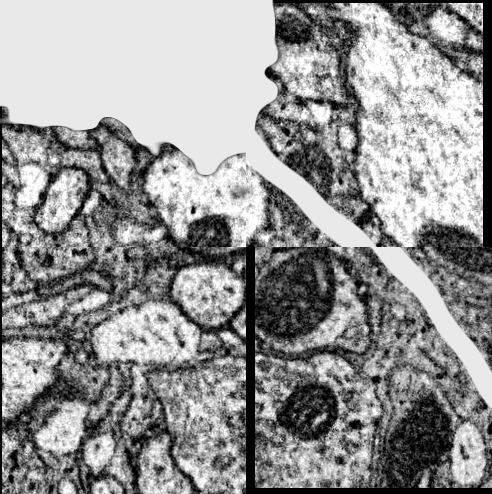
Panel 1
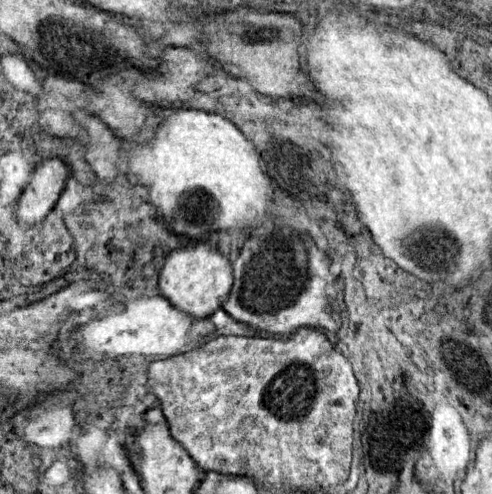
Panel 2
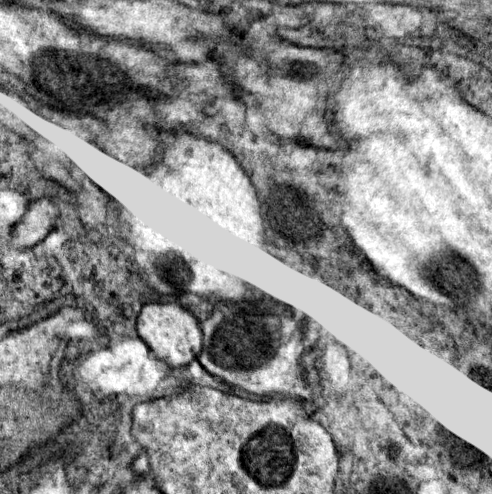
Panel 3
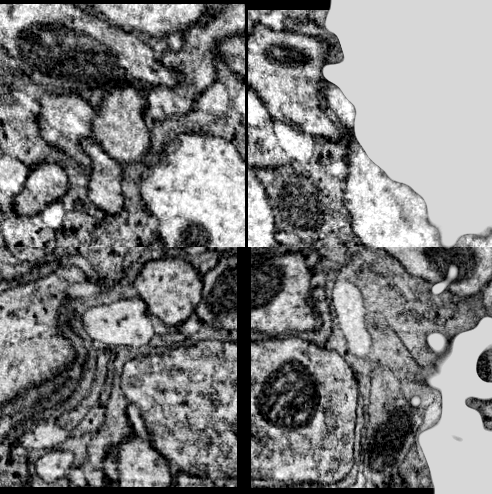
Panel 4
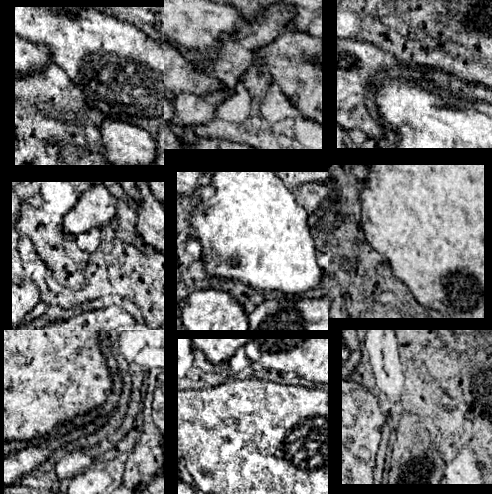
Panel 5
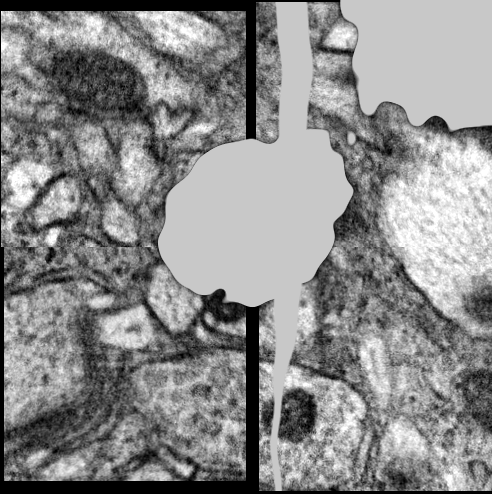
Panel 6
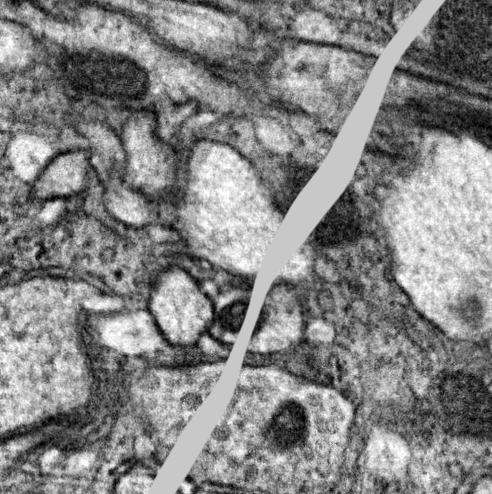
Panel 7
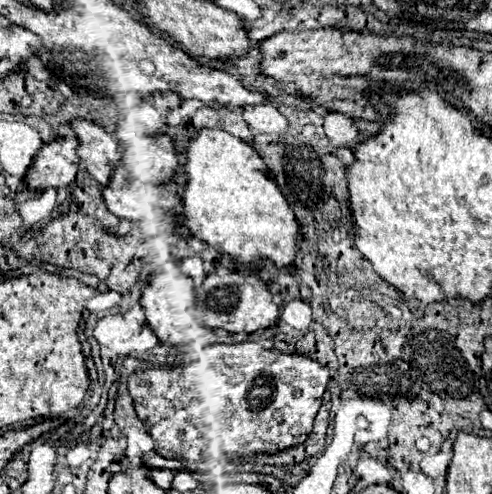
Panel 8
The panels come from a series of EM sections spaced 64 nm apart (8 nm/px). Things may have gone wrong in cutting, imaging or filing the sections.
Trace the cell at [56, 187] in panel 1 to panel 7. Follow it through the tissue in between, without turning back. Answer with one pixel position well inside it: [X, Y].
[66, 176]

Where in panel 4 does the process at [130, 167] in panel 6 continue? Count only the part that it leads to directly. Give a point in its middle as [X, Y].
[120, 129]

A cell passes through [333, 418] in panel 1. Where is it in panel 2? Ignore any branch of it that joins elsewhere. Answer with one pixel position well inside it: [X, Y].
[283, 410]

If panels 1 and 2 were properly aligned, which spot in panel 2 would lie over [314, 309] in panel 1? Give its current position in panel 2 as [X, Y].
[297, 285]

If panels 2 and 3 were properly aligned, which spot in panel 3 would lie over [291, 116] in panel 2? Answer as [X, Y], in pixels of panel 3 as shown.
[293, 159]

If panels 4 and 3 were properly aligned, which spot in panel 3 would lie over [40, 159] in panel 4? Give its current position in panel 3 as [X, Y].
[44, 193]

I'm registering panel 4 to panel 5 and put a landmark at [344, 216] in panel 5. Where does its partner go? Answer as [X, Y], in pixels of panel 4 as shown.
[333, 216]

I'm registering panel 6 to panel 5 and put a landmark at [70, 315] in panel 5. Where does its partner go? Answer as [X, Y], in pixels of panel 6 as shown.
[36, 286]

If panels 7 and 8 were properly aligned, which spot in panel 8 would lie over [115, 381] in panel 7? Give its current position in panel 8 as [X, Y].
[106, 379]

